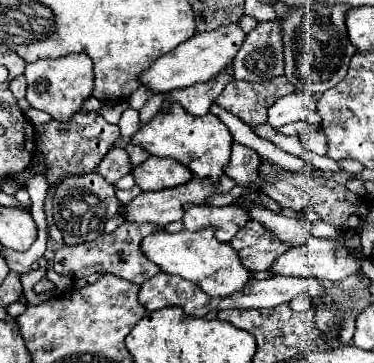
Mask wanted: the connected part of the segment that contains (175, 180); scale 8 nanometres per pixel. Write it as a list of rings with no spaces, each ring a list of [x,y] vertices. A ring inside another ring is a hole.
[[[148,157],[144,163],[132,169],[132,177],[142,191],[158,191],[188,183],[192,179],[192,173],[188,167],[176,163],[174,159]]]

